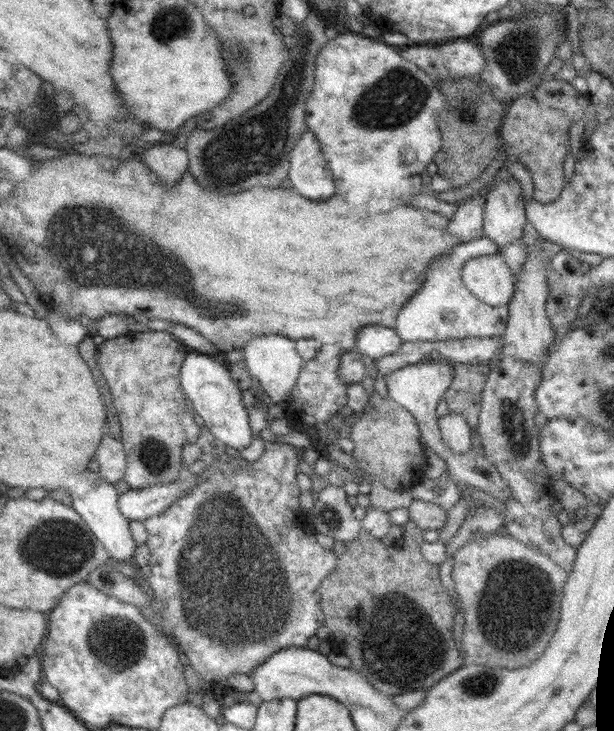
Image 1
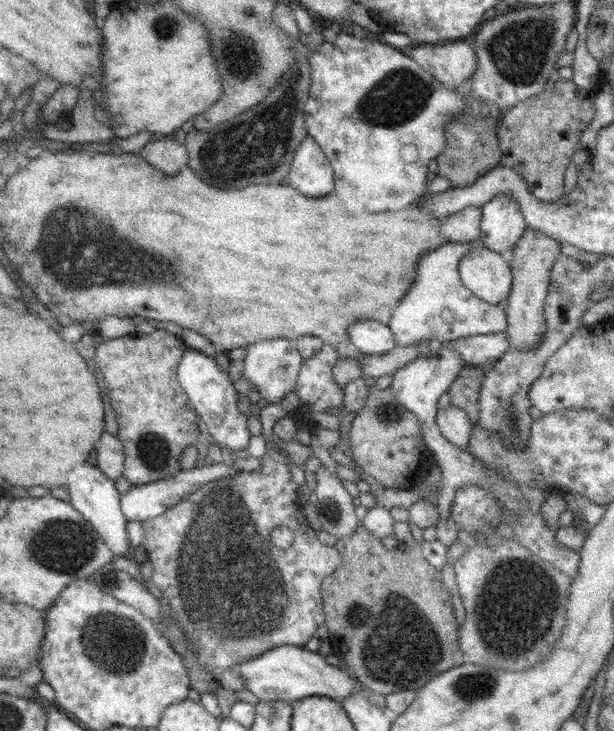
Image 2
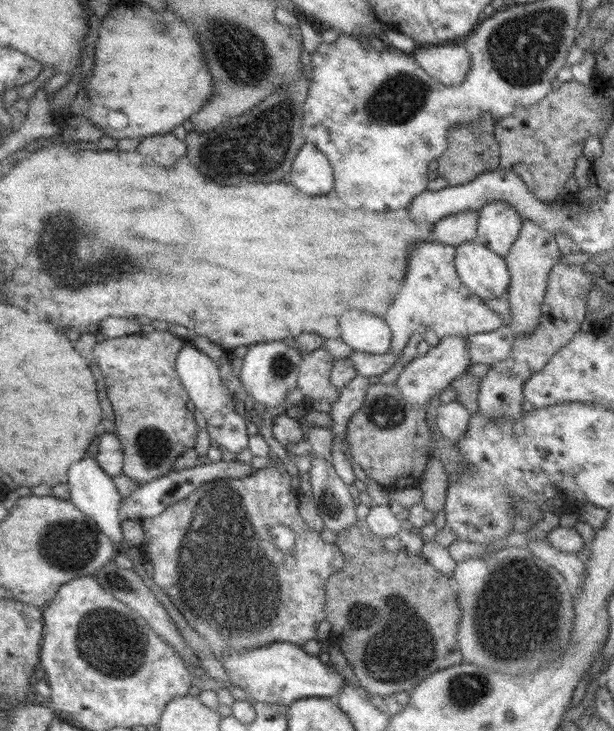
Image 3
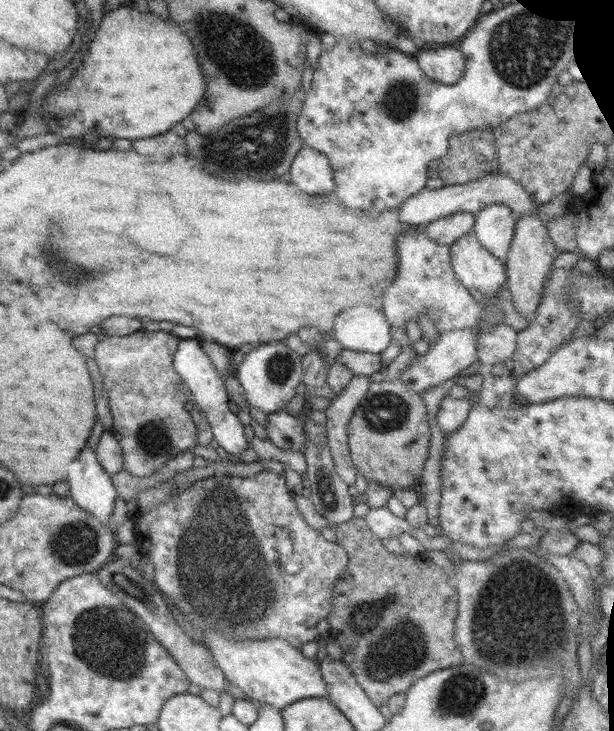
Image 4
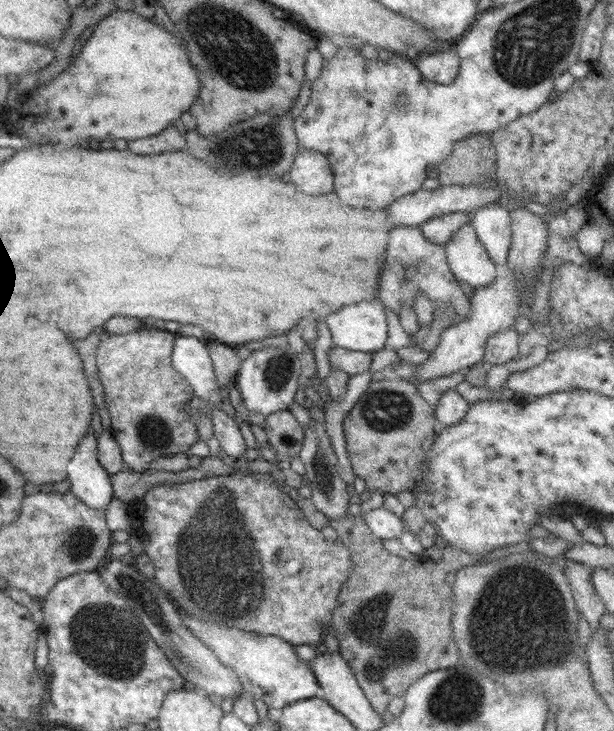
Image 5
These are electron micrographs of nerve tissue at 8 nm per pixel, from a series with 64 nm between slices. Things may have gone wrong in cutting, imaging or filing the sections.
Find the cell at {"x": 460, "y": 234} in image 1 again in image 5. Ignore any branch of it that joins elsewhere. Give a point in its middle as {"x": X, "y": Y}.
{"x": 437, "y": 231}

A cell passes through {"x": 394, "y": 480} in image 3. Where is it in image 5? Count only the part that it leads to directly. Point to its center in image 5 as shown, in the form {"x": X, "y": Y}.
{"x": 389, "y": 430}

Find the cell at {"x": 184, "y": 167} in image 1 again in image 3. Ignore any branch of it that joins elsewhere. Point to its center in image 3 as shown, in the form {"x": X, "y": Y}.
{"x": 165, "y": 149}

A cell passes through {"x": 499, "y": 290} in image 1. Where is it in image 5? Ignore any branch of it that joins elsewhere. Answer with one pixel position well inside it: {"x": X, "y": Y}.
{"x": 468, "y": 260}

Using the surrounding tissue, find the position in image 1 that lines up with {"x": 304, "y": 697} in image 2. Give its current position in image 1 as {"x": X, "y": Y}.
{"x": 304, "y": 697}

